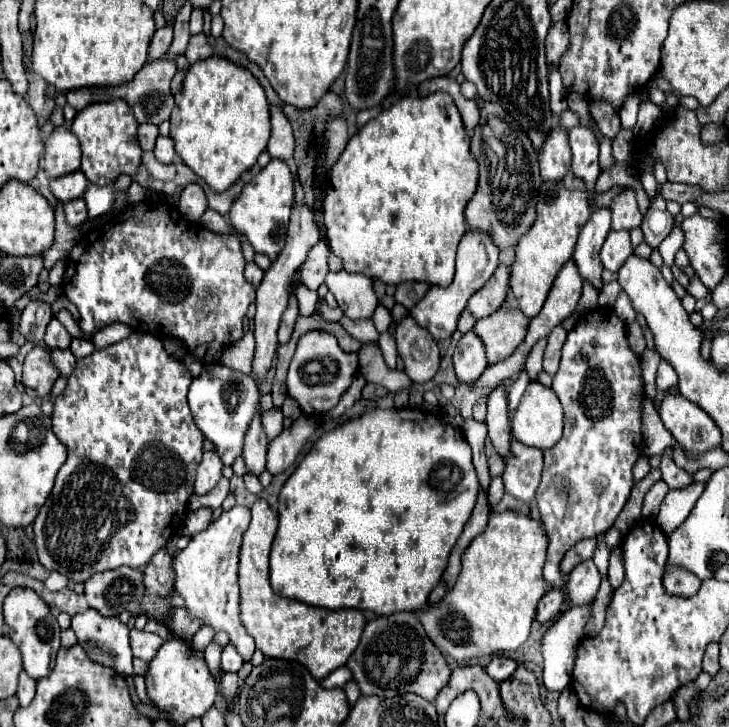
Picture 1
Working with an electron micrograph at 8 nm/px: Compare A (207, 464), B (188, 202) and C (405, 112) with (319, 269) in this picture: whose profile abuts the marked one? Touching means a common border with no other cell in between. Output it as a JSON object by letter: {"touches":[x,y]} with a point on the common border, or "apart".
{"A":"apart","B":"apart","C":{"touches":[328,245]}}

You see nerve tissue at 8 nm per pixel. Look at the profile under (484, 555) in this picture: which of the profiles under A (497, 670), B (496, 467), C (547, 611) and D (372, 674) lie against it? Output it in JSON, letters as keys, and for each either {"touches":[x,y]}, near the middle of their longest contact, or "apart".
{"A":{"touches":[499,653]},"B":"apart","C":{"touches":[539,601]},"D":{"touches":[428,636]}}

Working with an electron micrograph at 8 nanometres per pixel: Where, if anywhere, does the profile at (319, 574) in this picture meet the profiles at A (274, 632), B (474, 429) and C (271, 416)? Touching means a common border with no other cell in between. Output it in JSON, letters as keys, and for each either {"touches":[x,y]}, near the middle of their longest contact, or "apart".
{"A":{"touches":[291,597]},"B":{"touches":[471,456]},"C":"apart"}

